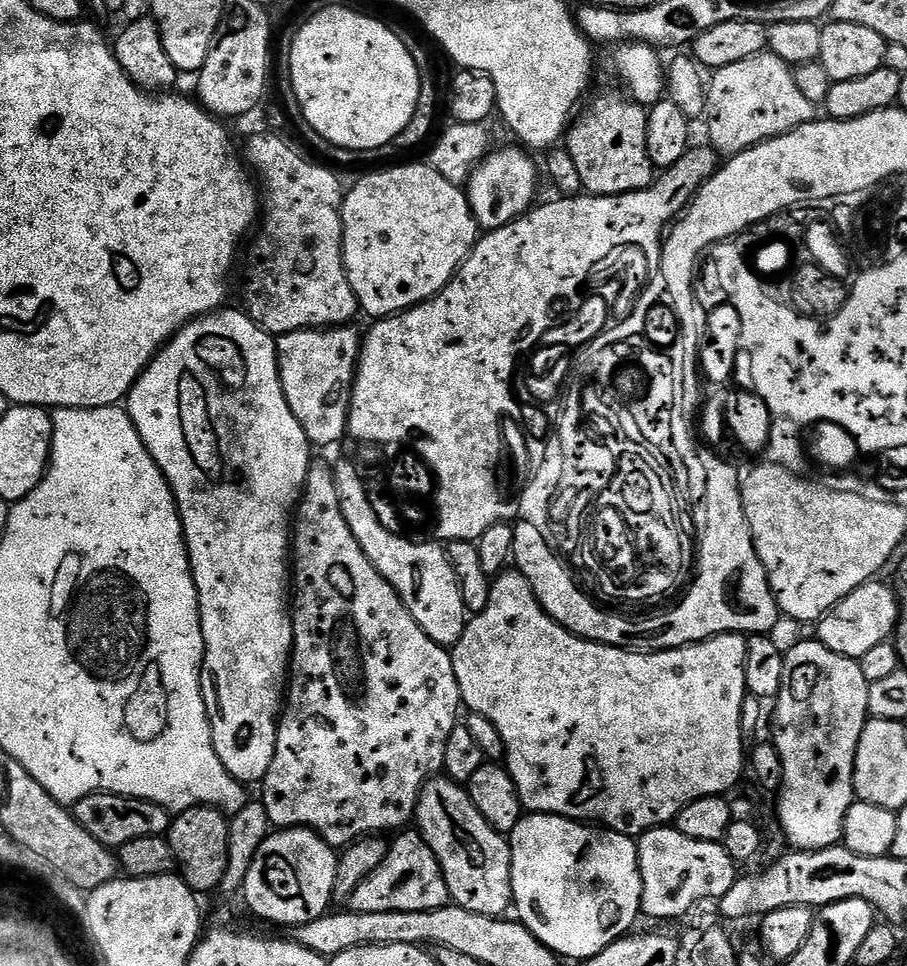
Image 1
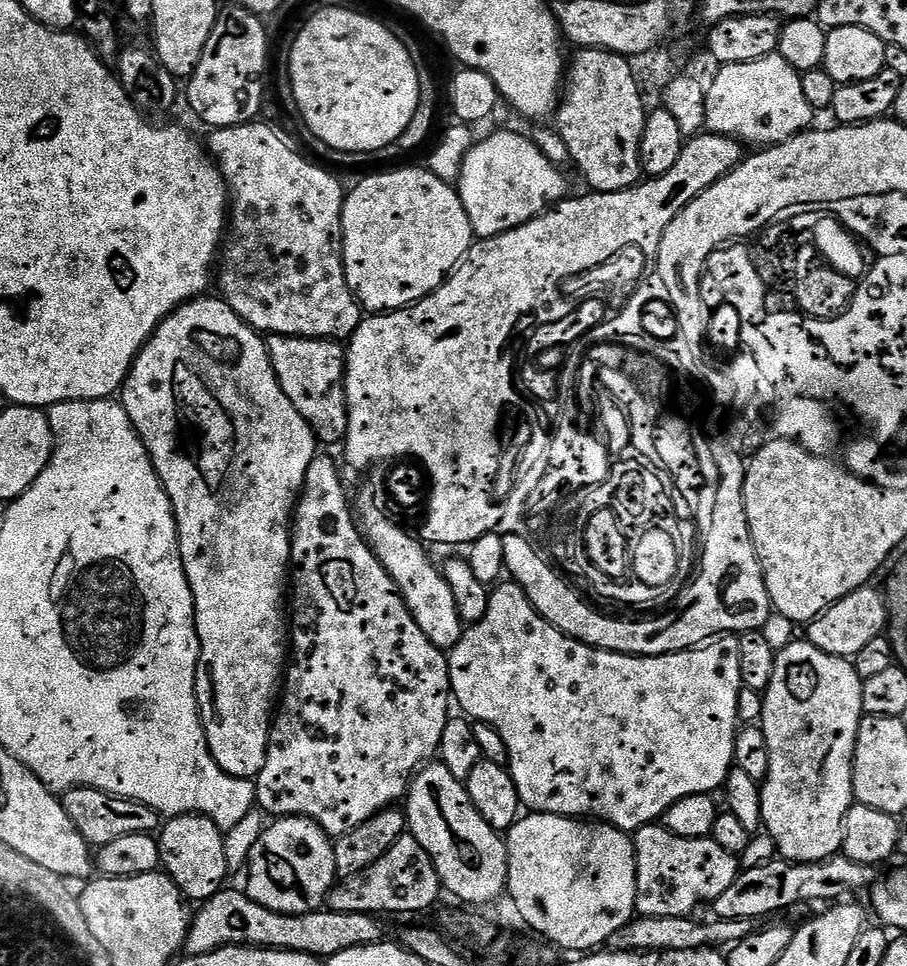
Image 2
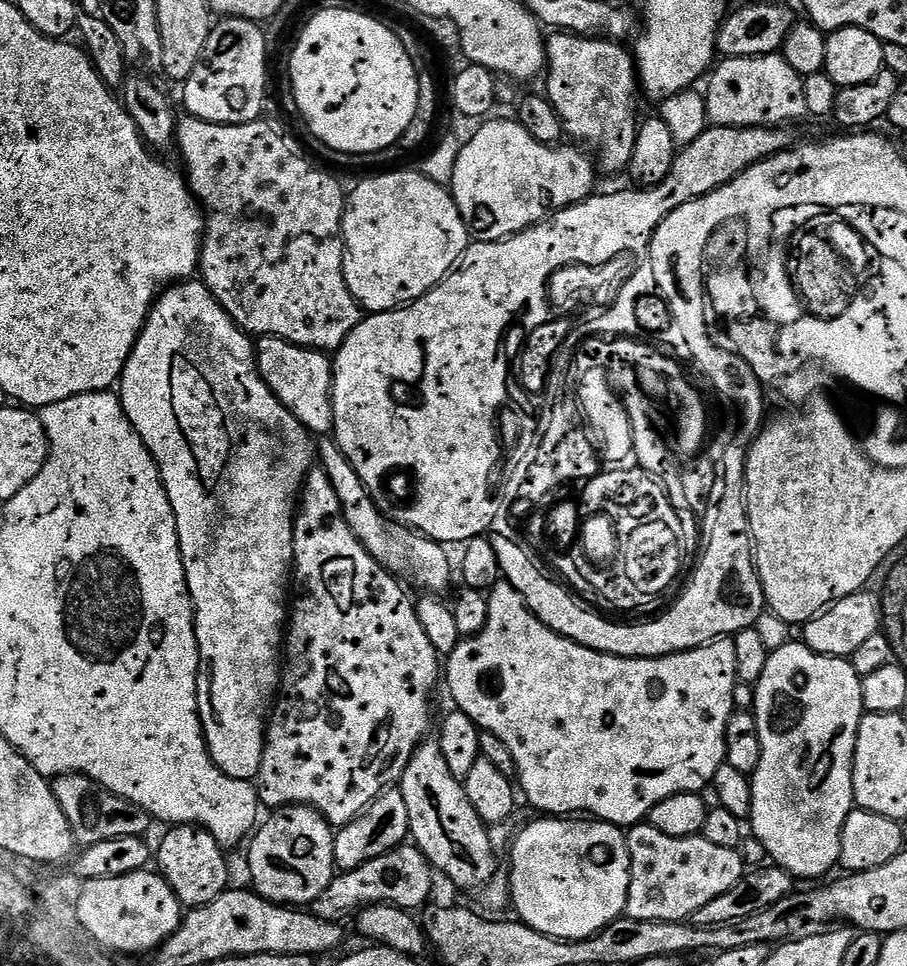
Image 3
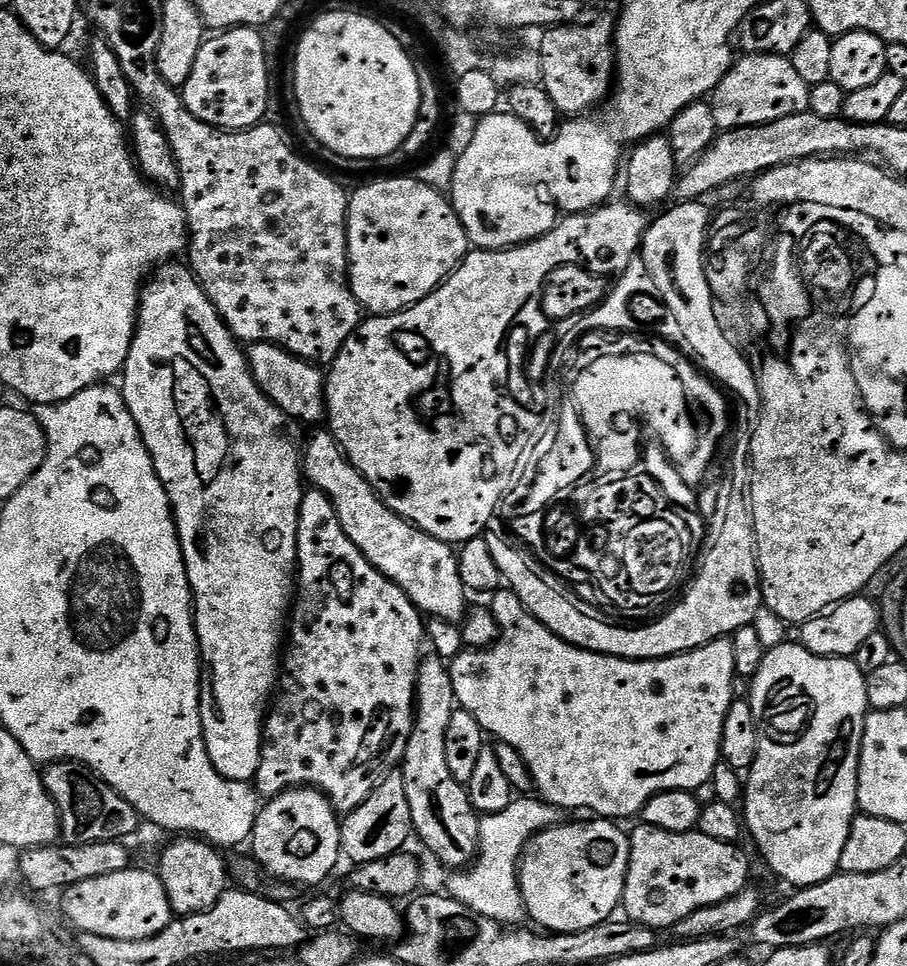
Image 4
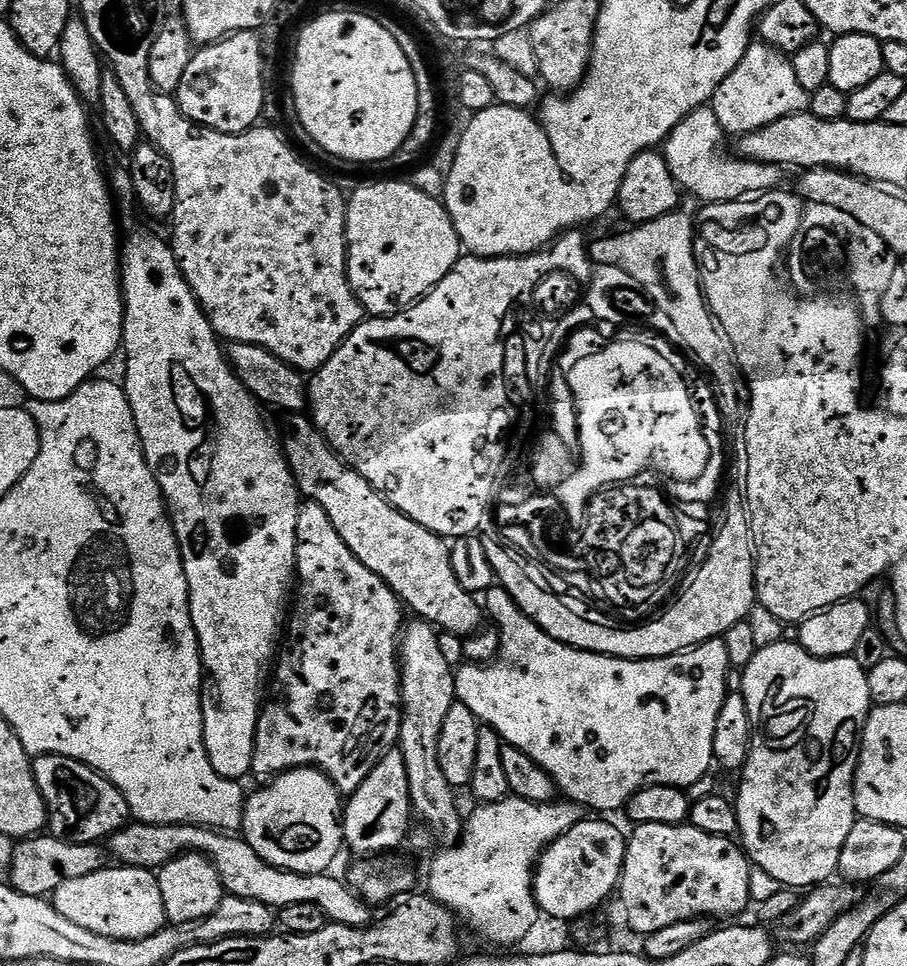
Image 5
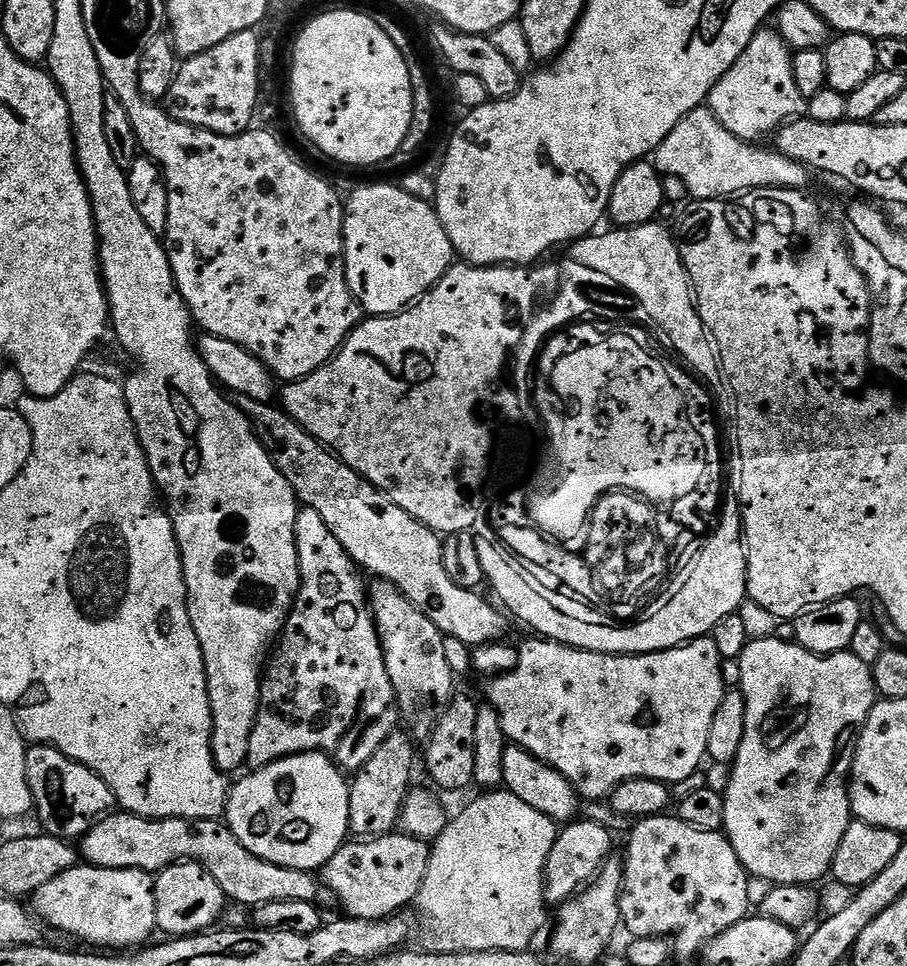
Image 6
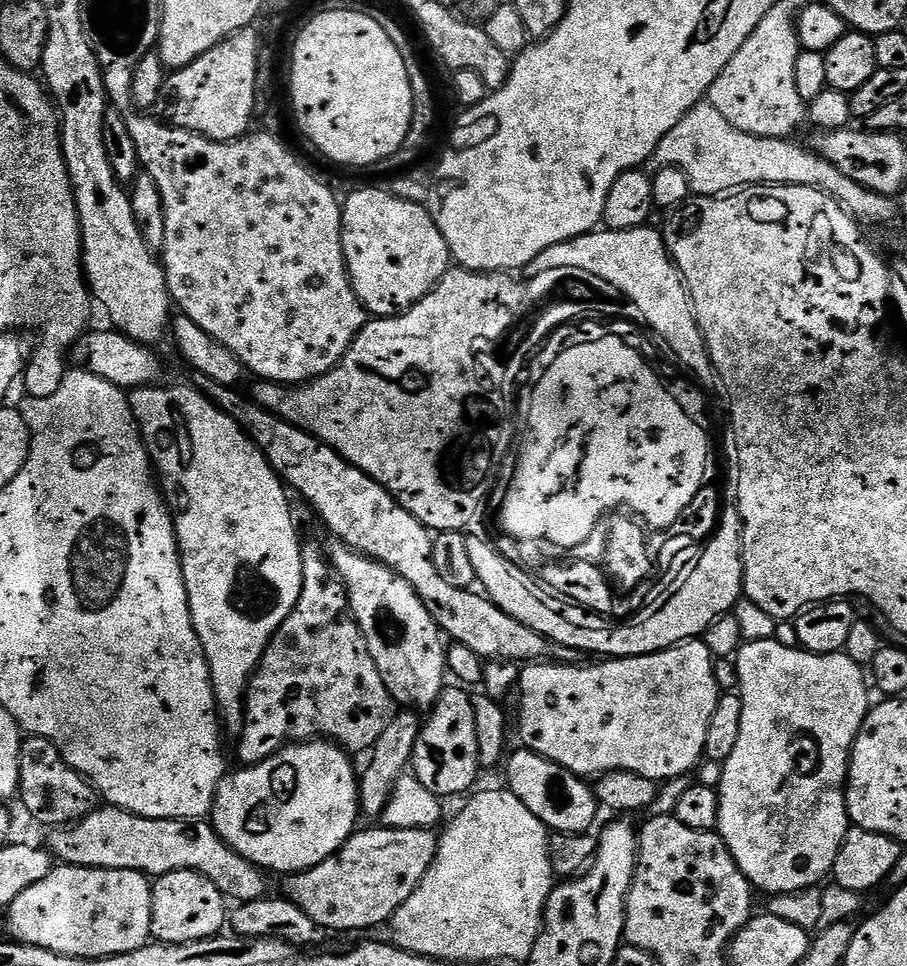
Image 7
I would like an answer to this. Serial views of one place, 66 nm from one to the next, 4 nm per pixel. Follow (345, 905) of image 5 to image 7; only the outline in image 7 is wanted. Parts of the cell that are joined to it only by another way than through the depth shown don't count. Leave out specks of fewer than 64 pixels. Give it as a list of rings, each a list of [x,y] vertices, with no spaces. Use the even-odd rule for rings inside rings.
[[[100,806],[76,824],[61,826],[51,835],[47,847],[64,866],[134,870],[149,878],[171,872],[197,872],[214,882],[229,901],[236,900],[232,902],[240,904],[262,900],[269,895],[265,869],[235,852],[207,819],[151,820],[123,812],[121,808]]]

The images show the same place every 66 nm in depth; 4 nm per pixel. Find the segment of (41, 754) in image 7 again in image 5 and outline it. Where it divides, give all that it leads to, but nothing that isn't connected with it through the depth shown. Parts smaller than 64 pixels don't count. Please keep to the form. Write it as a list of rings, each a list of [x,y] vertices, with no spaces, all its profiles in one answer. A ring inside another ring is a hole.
[[[37,756],[32,760],[32,773],[48,811],[47,831],[54,838],[64,840],[68,844],[100,844],[107,841],[118,830],[128,827],[130,813],[126,798],[106,777],[95,772],[89,764],[65,756]]]

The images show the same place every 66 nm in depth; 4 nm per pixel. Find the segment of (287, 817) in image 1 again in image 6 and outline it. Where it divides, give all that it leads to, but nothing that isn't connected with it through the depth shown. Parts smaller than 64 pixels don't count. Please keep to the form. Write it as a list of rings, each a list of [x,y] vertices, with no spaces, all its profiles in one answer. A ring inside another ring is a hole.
[[[301,507],[296,514],[294,534],[296,535],[296,553],[300,559],[300,591],[296,594],[296,603],[292,605],[292,610],[288,613],[284,631],[278,637],[278,643],[267,661],[266,671],[260,681],[260,705],[256,715],[256,725],[253,726],[250,734],[247,767],[255,770],[270,766],[287,756],[297,756],[303,752],[324,752],[327,756],[332,757],[336,765],[345,773],[355,774],[359,772],[360,768],[366,766],[366,762],[370,758],[374,758],[374,750],[378,750],[382,746],[382,742],[386,741],[387,736],[397,731],[398,709],[394,686],[390,682],[390,674],[386,670],[386,658],[380,645],[380,635],[376,633],[376,622],[370,611],[370,596],[366,591],[366,584],[364,588],[363,578],[365,579],[365,577],[358,571],[358,566],[348,557],[346,550],[338,542],[338,538],[334,538],[334,534],[330,534],[330,526],[326,526],[326,522],[322,522],[322,514],[318,514],[318,510]]]

